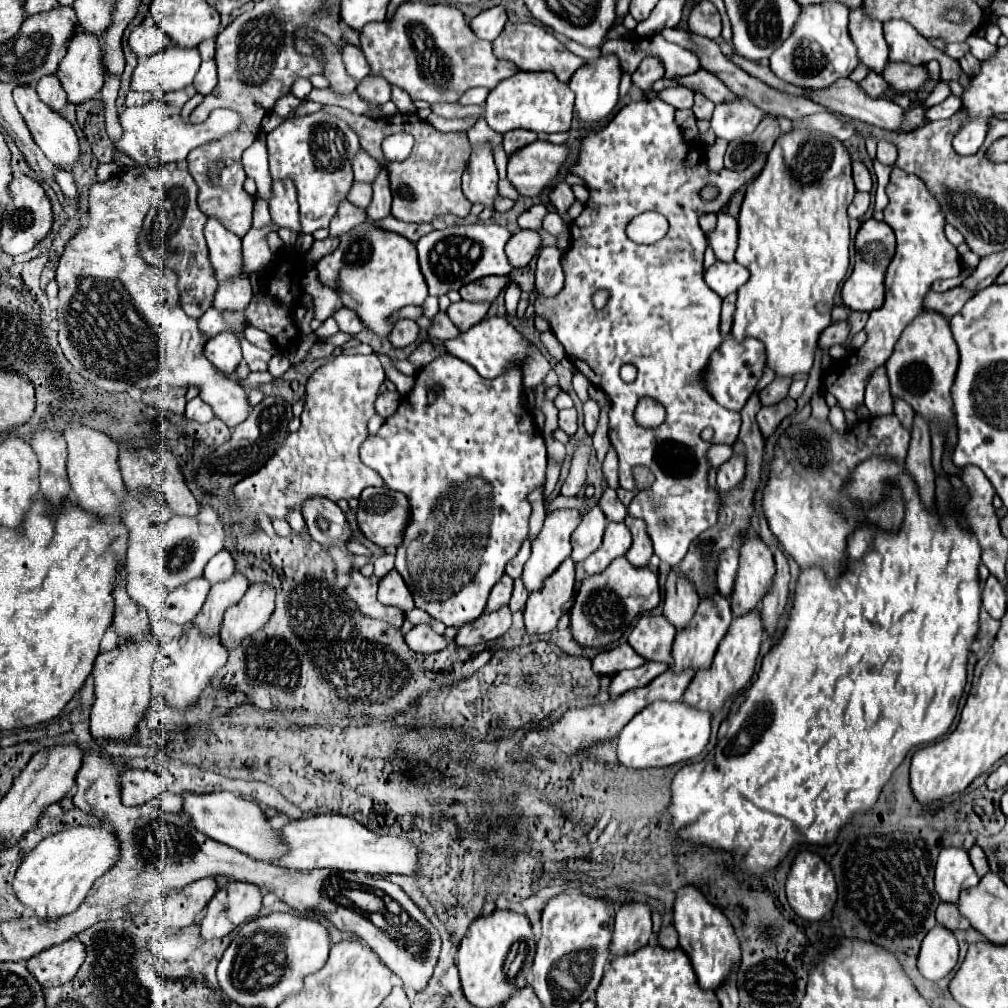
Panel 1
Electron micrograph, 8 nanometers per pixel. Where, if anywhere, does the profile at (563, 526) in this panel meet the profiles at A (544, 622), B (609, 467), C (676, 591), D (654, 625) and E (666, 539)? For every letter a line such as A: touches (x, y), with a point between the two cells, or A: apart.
A: touches (549, 577)
B: apart
C: apart
D: apart
E: apart

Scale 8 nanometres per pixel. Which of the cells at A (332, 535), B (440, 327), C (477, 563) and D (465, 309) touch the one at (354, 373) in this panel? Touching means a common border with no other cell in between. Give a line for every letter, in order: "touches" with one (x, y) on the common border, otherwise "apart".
A: touches (317, 497)
B: apart
C: touches (367, 465)
D: apart

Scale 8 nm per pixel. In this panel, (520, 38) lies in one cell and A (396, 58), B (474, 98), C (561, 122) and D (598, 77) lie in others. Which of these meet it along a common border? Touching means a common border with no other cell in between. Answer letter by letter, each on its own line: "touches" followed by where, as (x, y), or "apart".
A: touches (502, 58)
B: apart
C: touches (546, 71)
D: touches (575, 71)

